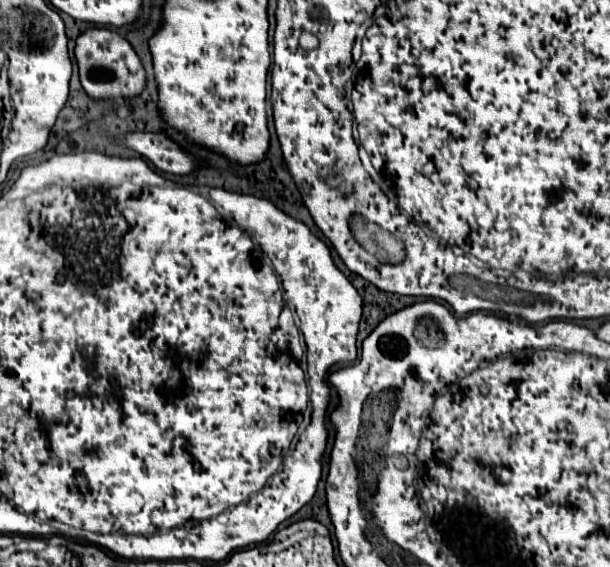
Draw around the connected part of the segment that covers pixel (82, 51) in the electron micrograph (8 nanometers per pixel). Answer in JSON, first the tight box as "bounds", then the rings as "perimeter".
{"bounds":[76,28,146,100],"perimeter":[[[90,28],[76,38],[76,62],[84,92],[94,100],[114,100],[140,96],[146,90],[146,72],[130,42],[108,28]]]}

